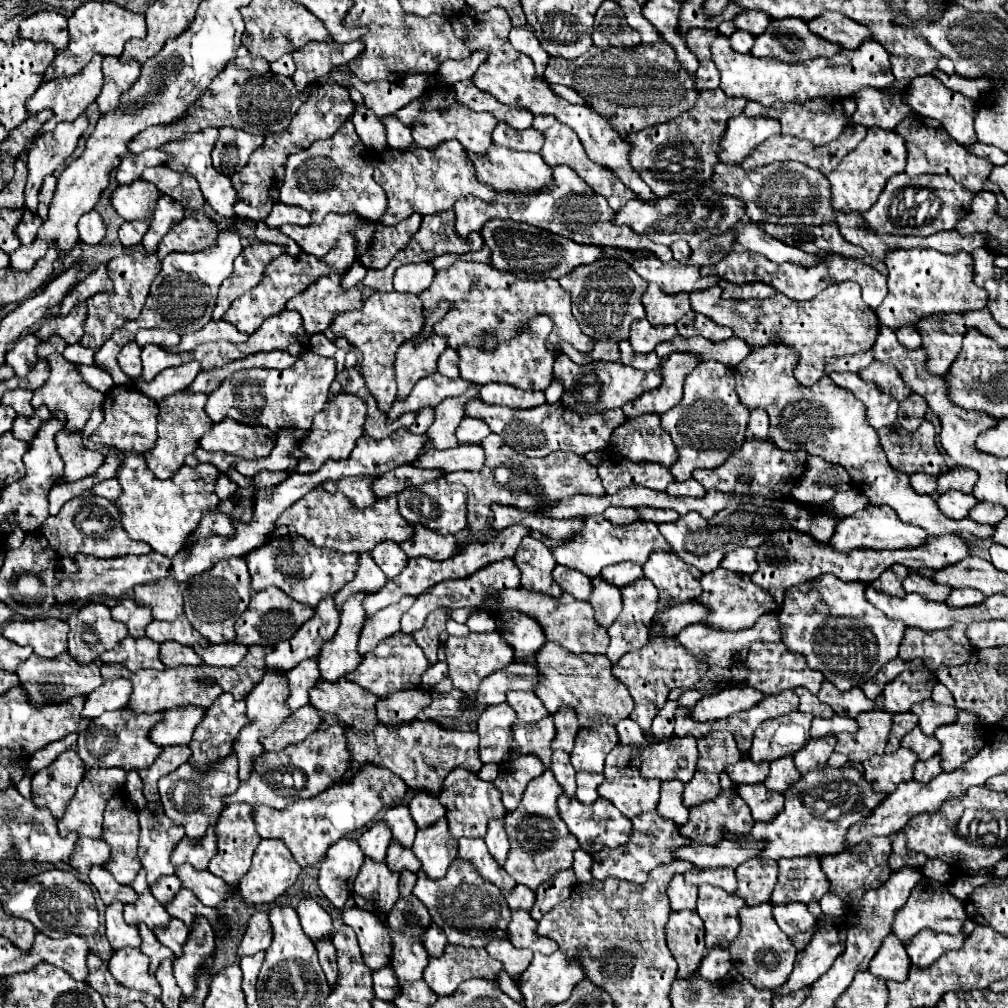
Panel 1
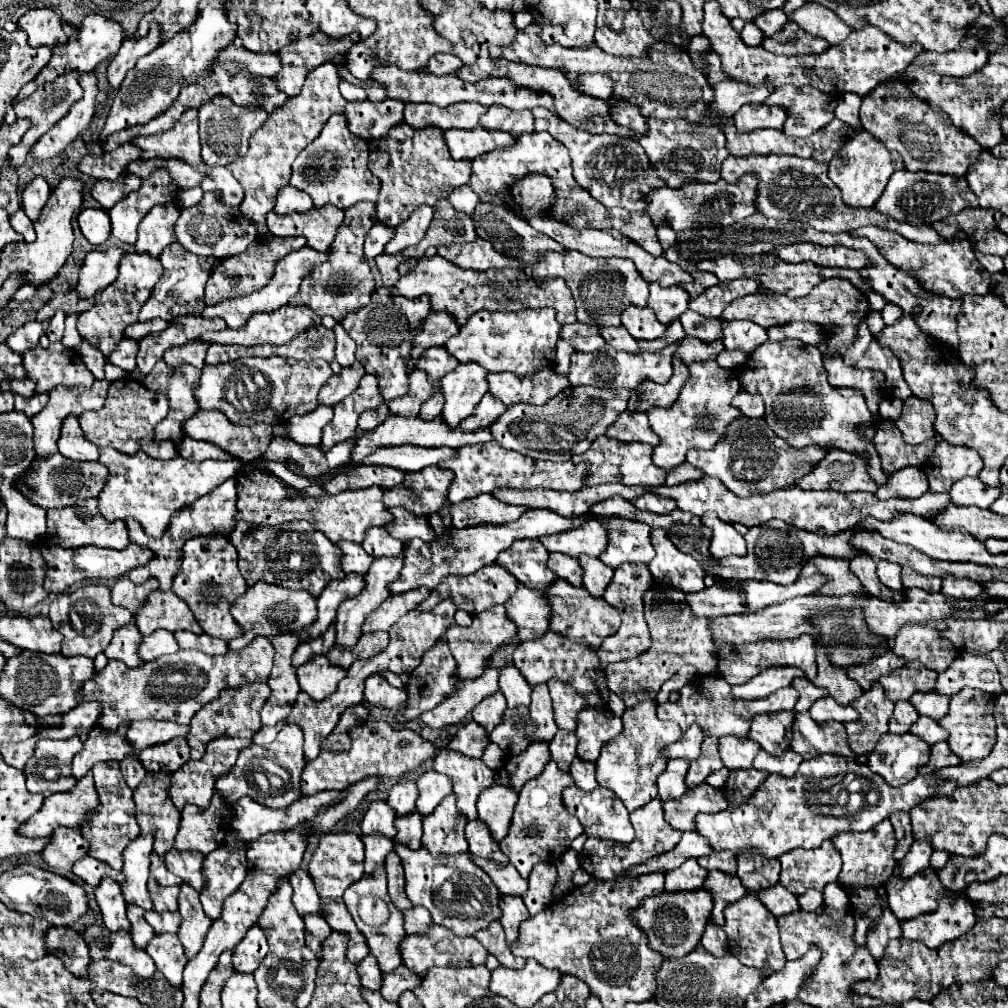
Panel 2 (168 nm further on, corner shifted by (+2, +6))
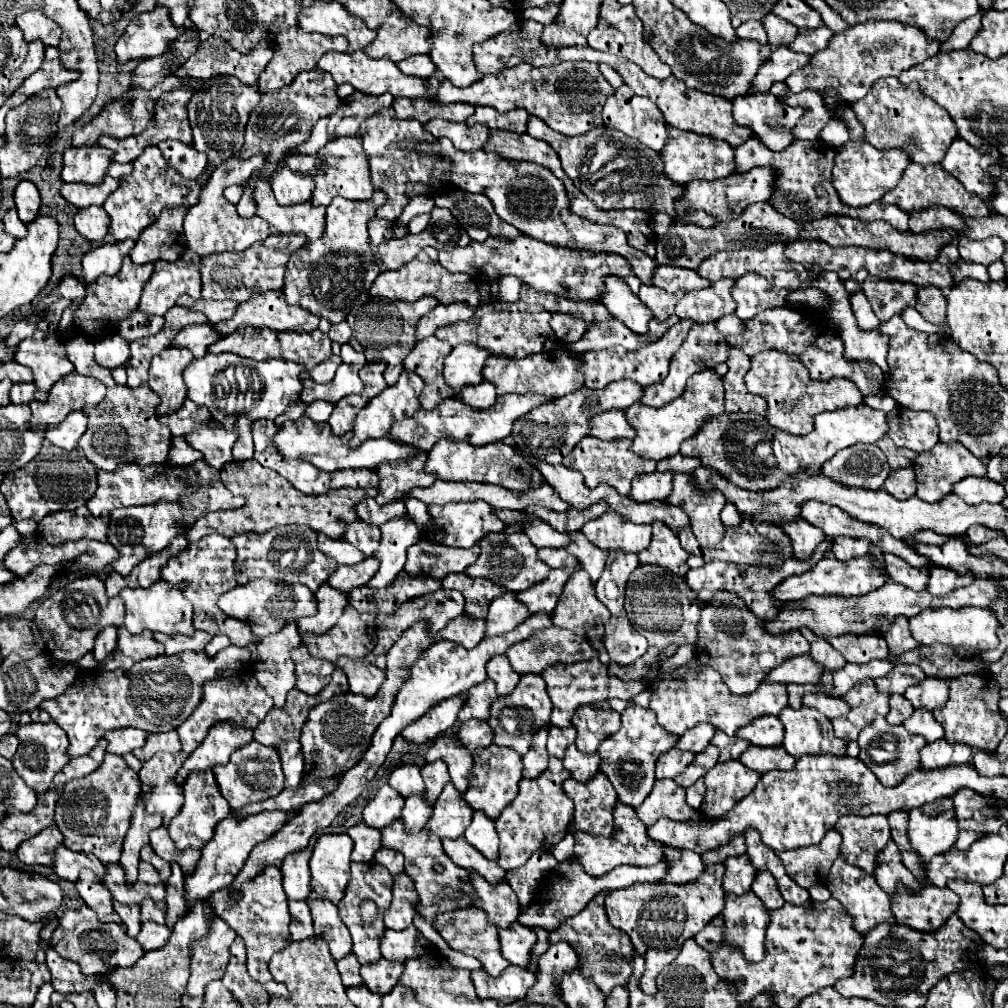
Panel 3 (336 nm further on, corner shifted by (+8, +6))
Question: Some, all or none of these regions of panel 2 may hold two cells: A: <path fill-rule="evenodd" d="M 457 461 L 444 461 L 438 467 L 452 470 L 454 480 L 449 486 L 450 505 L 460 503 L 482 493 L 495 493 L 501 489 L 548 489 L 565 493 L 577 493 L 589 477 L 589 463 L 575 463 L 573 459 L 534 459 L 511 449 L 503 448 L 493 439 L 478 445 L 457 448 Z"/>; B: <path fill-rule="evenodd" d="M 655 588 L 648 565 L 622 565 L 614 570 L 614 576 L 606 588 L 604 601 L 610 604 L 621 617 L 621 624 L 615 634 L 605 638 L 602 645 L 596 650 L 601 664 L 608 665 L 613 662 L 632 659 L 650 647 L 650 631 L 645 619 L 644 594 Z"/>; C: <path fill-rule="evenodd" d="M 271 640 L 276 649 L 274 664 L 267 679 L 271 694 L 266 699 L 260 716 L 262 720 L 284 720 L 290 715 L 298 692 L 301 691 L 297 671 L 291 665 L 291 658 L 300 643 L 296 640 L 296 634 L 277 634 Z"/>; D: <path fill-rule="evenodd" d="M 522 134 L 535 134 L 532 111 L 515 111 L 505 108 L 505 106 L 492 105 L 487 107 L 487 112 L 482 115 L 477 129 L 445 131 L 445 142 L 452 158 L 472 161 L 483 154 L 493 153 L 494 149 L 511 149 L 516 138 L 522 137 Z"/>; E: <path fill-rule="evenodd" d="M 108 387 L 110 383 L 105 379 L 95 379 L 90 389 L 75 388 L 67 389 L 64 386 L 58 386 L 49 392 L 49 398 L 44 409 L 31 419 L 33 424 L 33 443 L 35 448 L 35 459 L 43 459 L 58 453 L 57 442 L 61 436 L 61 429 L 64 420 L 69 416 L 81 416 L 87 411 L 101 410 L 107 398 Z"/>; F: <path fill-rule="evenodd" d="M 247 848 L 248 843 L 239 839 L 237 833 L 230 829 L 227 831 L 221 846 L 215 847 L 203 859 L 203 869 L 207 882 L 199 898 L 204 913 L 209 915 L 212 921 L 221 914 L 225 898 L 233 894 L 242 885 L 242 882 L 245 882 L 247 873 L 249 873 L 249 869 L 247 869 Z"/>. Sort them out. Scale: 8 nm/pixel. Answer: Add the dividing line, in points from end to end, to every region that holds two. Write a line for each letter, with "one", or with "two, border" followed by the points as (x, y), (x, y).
A: one
B: one
C: one
D: two, border (479, 126), (482, 125), (488, 129), (506, 131), (515, 138)
E: one
F: one

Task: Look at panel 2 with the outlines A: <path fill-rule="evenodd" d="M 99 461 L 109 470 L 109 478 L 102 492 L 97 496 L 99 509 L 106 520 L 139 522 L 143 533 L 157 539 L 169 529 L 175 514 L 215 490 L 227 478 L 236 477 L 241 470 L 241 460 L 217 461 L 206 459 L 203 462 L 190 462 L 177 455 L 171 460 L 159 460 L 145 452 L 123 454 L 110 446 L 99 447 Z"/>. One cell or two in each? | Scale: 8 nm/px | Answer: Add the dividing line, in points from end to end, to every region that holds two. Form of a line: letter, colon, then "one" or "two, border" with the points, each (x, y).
A: one

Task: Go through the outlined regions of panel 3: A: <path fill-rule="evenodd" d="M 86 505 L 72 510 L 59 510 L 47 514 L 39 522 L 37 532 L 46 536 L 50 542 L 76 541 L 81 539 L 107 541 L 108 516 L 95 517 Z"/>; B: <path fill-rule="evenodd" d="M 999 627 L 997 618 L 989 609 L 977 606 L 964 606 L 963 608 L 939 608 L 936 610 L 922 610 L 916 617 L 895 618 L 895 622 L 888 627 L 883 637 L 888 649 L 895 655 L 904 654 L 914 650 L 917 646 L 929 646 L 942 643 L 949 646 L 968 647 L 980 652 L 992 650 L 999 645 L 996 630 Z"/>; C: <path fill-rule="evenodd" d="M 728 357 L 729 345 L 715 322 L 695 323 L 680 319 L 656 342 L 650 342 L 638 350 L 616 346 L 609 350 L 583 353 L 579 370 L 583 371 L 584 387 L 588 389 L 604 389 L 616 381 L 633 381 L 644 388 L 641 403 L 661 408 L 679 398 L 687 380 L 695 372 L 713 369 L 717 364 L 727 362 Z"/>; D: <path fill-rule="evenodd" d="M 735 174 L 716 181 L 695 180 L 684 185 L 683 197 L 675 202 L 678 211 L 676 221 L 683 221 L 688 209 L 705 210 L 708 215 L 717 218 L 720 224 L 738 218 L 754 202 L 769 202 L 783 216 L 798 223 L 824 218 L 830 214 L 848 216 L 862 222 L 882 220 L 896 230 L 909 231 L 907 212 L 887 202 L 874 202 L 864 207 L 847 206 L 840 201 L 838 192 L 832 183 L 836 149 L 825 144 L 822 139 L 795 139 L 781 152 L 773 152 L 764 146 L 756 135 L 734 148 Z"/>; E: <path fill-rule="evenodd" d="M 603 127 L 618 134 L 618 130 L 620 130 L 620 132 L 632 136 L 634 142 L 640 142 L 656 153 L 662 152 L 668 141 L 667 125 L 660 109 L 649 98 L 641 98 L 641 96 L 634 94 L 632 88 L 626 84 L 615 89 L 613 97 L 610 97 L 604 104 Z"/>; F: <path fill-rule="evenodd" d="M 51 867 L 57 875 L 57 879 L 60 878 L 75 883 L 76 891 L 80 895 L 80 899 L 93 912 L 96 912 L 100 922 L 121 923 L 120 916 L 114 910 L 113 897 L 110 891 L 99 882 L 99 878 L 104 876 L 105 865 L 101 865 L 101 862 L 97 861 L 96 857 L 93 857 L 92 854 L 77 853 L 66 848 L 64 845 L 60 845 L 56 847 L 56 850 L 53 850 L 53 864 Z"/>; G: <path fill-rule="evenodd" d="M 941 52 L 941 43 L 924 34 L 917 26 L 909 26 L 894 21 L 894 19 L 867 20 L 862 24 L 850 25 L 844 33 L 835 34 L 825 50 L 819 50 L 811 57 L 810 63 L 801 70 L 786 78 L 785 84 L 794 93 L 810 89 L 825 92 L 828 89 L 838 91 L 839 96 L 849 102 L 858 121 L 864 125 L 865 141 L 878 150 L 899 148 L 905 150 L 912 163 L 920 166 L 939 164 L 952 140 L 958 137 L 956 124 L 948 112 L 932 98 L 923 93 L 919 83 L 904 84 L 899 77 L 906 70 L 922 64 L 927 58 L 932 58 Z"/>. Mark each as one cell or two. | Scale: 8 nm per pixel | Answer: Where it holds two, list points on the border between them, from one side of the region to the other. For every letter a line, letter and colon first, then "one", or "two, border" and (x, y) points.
A: one
B: two, border (909, 619), (909, 632), (921, 644)
C: two, border (694, 322), (682, 343), (671, 356), (666, 375), (656, 383), (647, 385), (644, 388)
D: two, border (735, 172), (743, 172), (754, 166), (770, 166), (776, 172), (775, 188), (770, 201)
E: one
F: two, border (98, 879), (88, 868), (83, 868), (79, 872), (75, 883)
G: two, border (898, 78), (886, 76), (878, 79), (863, 97), (857, 99), (851, 105)

